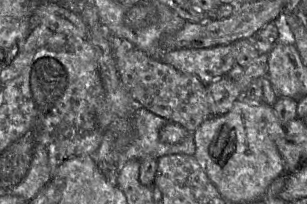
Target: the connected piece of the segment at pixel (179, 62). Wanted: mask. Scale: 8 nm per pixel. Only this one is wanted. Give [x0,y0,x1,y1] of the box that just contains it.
[161,43,235,85]

